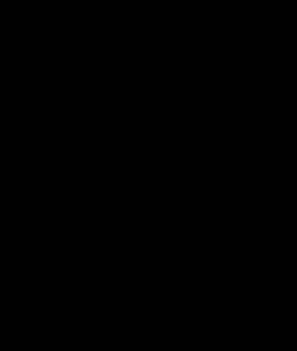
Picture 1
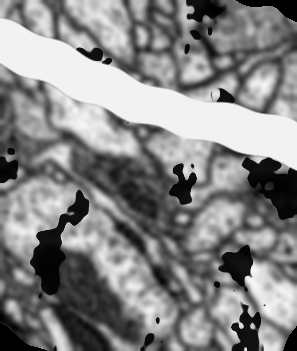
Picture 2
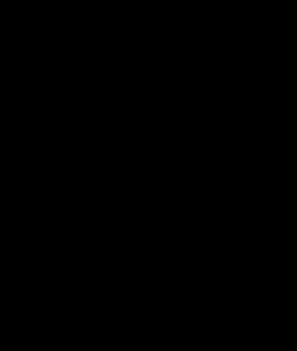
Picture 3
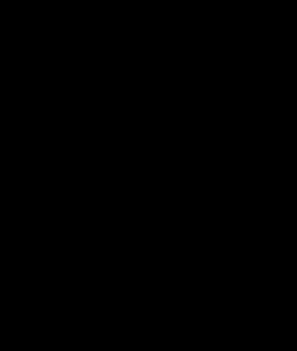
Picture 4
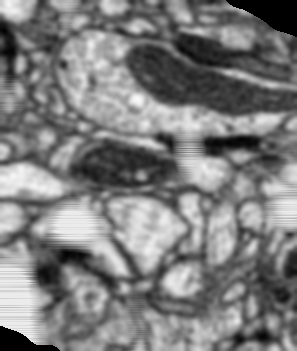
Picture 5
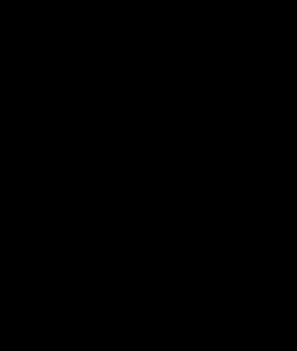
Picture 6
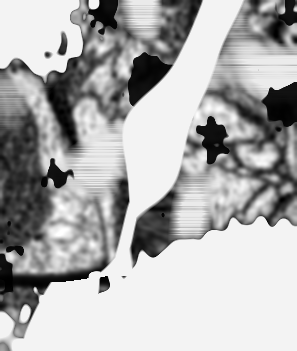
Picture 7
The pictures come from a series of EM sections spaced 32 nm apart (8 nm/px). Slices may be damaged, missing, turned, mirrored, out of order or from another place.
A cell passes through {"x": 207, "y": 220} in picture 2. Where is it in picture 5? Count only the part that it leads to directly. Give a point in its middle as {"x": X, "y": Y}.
{"x": 221, "y": 237}

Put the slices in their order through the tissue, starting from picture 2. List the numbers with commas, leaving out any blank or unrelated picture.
2, 5, 7

